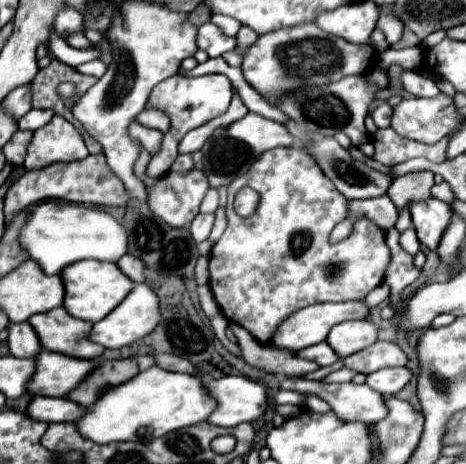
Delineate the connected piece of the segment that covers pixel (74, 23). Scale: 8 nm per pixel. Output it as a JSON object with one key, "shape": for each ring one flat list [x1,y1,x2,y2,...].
{"shape":[[62,7,54,17,54,29,58,35,66,31,82,31,82,15,72,7]]}

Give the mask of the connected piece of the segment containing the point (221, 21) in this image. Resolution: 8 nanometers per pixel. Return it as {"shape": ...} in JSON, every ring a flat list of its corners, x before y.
{"shape":[[212,15,210,19,214,25,218,25,226,35,236,35,238,29,240,29,240,23,232,17,226,17,226,15]]}

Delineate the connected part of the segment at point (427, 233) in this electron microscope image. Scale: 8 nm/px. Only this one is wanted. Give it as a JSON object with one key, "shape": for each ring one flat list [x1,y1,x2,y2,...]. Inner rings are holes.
{"shape":[[430,197,426,201,412,201,410,215,420,243,426,245,428,249,436,249,442,231,450,221,448,205,444,201,438,201,436,197]]}

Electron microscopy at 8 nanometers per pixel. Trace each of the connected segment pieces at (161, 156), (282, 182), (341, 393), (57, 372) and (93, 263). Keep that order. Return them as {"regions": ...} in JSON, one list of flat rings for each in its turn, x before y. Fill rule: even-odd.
{"regions":[[[172,75,166,81,158,83,152,89,152,93,150,93,148,107,164,111,170,117,172,125,170,125,170,131,164,135,160,151,156,155,152,155,146,173,150,177,160,177,160,175,168,173,170,165,174,163,174,159,178,155,178,143,180,143,180,139,190,129,196,129,196,127,212,121,214,117,226,113,226,109,230,105,230,99,232,99,232,83,230,83,230,79,226,75,202,75,202,77]],[[278,147,262,153,248,173,236,177,228,187,226,205,228,229,214,243,210,251,210,289,226,319,242,325,260,343,268,343,276,327,294,311,314,303,326,301,358,301,384,281,390,265,390,249,384,243,384,231,372,221,360,219,354,223,352,233,338,243,330,243,330,231,346,217,346,197,320,173,316,161,304,153,302,147],[242,187,252,187,260,195,260,203,250,217,240,217,232,209,234,193]],[[286,377,280,383,280,389,290,389,298,393,314,393,322,397,340,419,344,421,364,421,374,425,388,415,388,407,384,405,384,395,368,389,368,385,340,383,340,385,324,385,320,381,308,381,298,377]],[[42,349,36,355,36,373,32,375,32,381,28,381,28,395,66,397,94,365,94,361,80,361]],[[93,259,76,261,76,265,68,265,68,269,62,269,60,279,66,289,64,309,72,313,76,319,84,319,88,323,104,319,130,293,134,285,114,263,102,263]]]}

